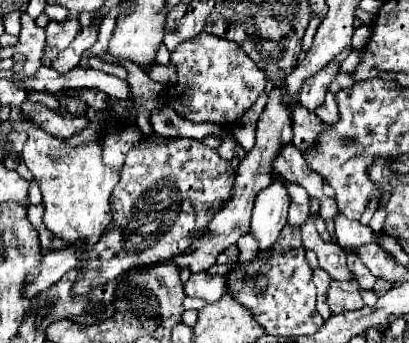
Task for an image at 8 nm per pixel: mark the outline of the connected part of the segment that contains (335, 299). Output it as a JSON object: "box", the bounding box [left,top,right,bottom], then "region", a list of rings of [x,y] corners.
{"box":[327,282,363,314],"region":[[[331,282],[331,288],[327,292],[327,302],[333,314],[341,314],[347,310],[359,310],[363,306],[359,288],[355,282]]]}

